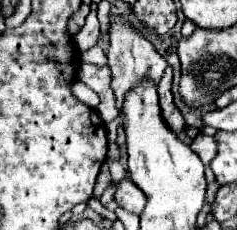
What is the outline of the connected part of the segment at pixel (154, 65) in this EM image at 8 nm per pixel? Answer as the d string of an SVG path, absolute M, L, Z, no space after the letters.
M123 17L119 21L111 21L111 29L109 29L109 41L111 41L111 49L107 53L109 59L109 69L111 69L111 89L115 93L117 99L117 109L121 115L121 99L125 99L125 93L131 91L137 83L149 79L155 85L161 81L165 69L167 69L167 61L155 51L155 47L127 21L123 21Z

